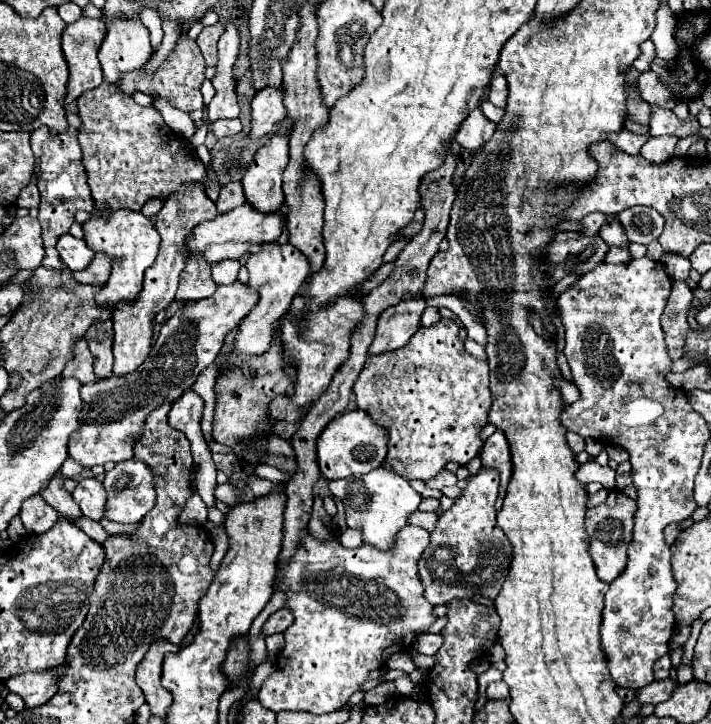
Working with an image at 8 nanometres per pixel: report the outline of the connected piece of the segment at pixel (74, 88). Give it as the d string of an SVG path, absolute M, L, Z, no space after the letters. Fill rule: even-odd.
M82 16L80 20L66 24L66 28L62 32L62 52L68 62L70 80L68 80L68 88L66 88L68 92L66 92L64 104L78 100L86 90L92 90L102 84L104 76L102 76L102 66L98 60L98 48L102 44L102 38L104 38L104 22L102 20L92 20L92 18Z

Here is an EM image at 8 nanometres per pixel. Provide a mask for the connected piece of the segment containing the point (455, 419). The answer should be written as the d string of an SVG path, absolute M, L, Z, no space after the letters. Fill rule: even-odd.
M440 320L438 324L430 326L430 328L420 328L418 334L414 334L414 338L402 348L398 350L398 354L382 354L382 358L368 358L368 362L364 364L364 370L360 372L356 384L354 384L354 394L356 394L356 402L358 402L358 408L368 412L370 418L386 428L388 432L388 454L386 454L386 460L384 464L394 468L400 476L406 476L406 480L428 480L432 476L436 476L444 466L446 462L458 462L458 464L468 464L482 448L482 440L480 440L480 428L486 426L488 422L488 410L490 410L490 390L488 390L488 364L482 362L482 360L474 360L474 364L468 360L472 358L466 350L464 350L464 344L458 340L458 324L454 320Z

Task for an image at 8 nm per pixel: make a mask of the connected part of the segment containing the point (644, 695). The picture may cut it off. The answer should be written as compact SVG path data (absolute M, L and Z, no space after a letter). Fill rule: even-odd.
M668 678L668 680L654 680L652 684L640 688L640 690L636 692L634 700L636 700L638 704L660 704L662 700L670 698L674 686L676 686L676 682L670 680L670 678Z

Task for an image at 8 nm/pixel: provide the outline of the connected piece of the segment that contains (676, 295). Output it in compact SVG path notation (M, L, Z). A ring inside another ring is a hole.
M684 280L672 282L670 300L662 314L662 330L666 334L666 348L672 360L682 358L684 352L684 336L688 330L688 308L692 302L692 290Z

